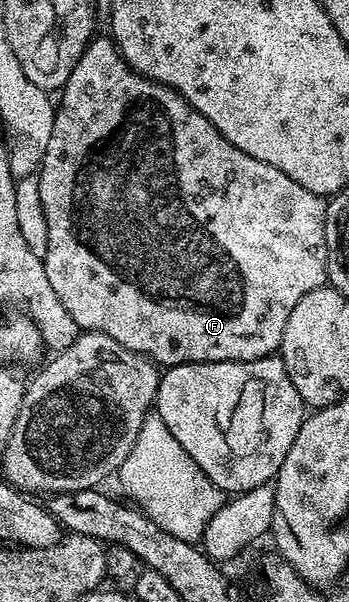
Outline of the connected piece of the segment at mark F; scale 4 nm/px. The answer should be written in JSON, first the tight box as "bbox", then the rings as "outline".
{"bbox":[37,34,327,366],"outline":[[[98,34],[91,39],[90,45],[86,47],[84,54],[76,62],[76,66],[72,70],[65,88],[61,89],[60,96],[62,96],[62,101],[59,99],[56,104],[52,138],[48,138],[48,150],[42,159],[42,167],[37,171],[40,184],[40,201],[44,208],[44,217],[48,226],[48,246],[44,261],[46,263],[48,281],[51,282],[52,289],[56,290],[59,301],[63,303],[64,309],[68,310],[68,313],[75,319],[79,329],[108,334],[108,338],[116,338],[116,342],[120,342],[120,346],[124,346],[133,352],[139,352],[142,356],[149,356],[159,366],[236,362],[237,360],[255,360],[256,358],[275,355],[281,349],[282,339],[284,338],[284,326],[288,322],[288,314],[292,314],[296,302],[300,302],[300,298],[304,298],[304,294],[312,294],[312,290],[321,288],[327,283],[327,201],[323,197],[312,194],[312,190],[304,190],[304,186],[300,186],[300,182],[292,182],[292,178],[288,178],[288,174],[284,174],[284,170],[276,170],[276,166],[268,166],[268,162],[260,162],[260,158],[252,158],[252,154],[244,154],[244,150],[240,150],[235,144],[228,142],[228,138],[224,138],[224,134],[220,134],[216,130],[216,126],[212,126],[212,122],[208,122],[208,118],[204,118],[204,114],[196,111],[173,88],[166,84],[158,84],[154,80],[147,80],[145,76],[139,76],[131,68],[129,62],[119,54],[113,39],[109,35],[103,34],[101,36],[101,34]]]}

